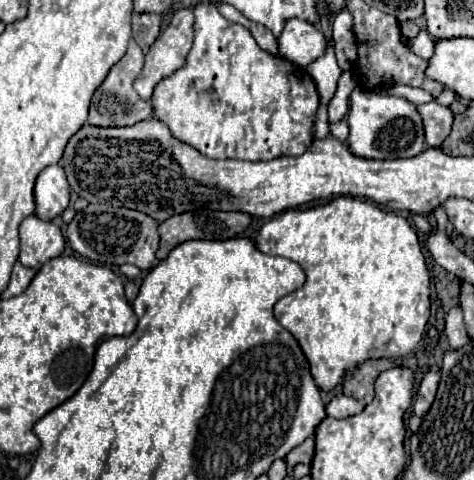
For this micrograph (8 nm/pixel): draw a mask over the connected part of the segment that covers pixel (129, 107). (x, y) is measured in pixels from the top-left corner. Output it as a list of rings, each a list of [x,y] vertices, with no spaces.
[[[130,40],[128,50],[124,54],[124,58],[110,70],[110,74],[106,76],[106,80],[98,86],[98,90],[94,92],[92,104],[90,104],[90,116],[88,116],[88,124],[90,126],[98,126],[98,128],[114,128],[114,126],[132,126],[136,122],[148,120],[152,114],[152,104],[142,100],[136,90],[134,90],[134,80],[136,76],[142,72],[144,66],[144,54],[140,50],[140,46]]]

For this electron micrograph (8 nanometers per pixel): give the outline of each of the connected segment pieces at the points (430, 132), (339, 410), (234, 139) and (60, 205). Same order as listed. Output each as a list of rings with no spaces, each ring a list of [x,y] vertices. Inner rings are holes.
[[[428,102],[418,106],[420,114],[424,116],[424,130],[426,130],[426,144],[438,148],[452,130],[454,112],[448,106],[438,102]]]
[[[336,396],[332,398],[332,402],[326,406],[326,414],[332,416],[332,418],[348,418],[348,416],[356,416],[364,410],[364,404],[358,402],[356,398],[352,396]]]
[[[198,4],[194,8],[194,46],[184,68],[160,80],[154,88],[154,114],[172,134],[204,152],[208,158],[238,158],[238,160],[274,160],[280,156],[302,156],[314,142],[314,118],[318,110],[316,84],[308,72],[282,56],[264,52],[248,28],[228,22],[214,4]]]
[[[52,164],[38,174],[34,198],[36,198],[36,216],[40,216],[42,220],[52,220],[68,208],[70,186],[66,180],[66,172],[60,164]]]

